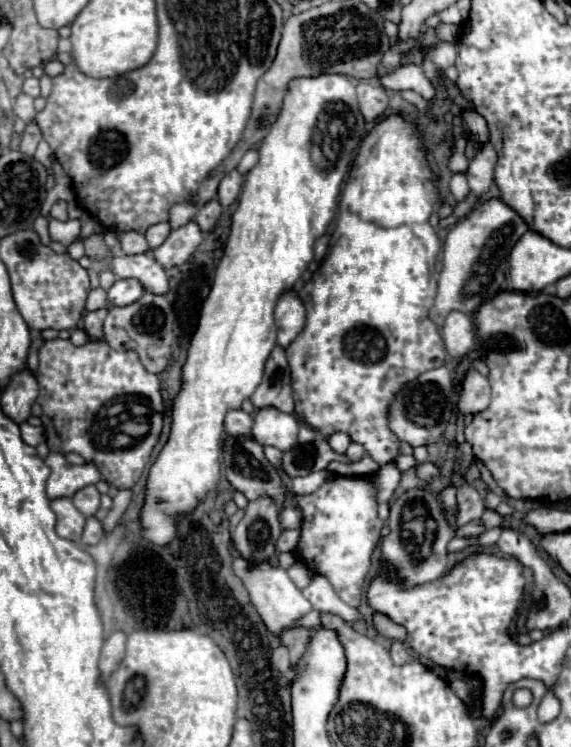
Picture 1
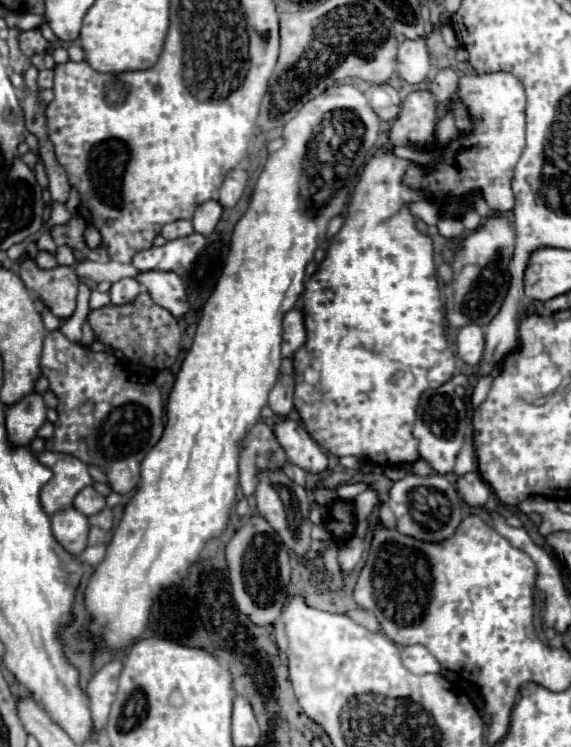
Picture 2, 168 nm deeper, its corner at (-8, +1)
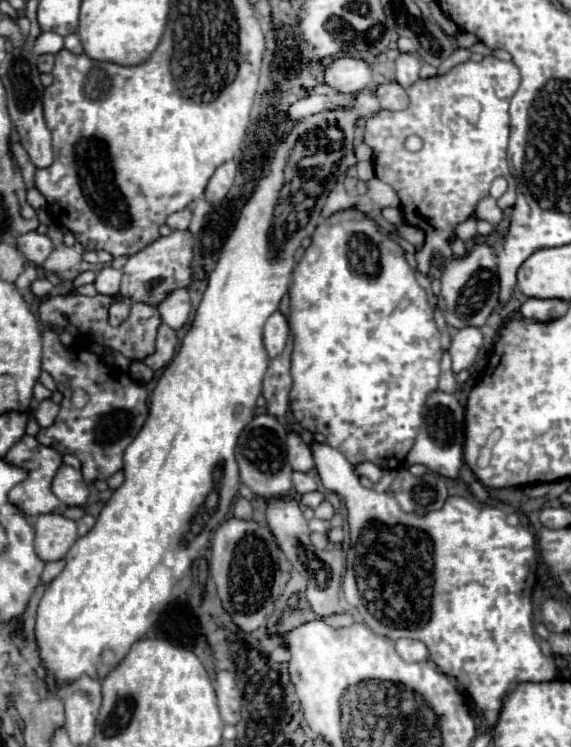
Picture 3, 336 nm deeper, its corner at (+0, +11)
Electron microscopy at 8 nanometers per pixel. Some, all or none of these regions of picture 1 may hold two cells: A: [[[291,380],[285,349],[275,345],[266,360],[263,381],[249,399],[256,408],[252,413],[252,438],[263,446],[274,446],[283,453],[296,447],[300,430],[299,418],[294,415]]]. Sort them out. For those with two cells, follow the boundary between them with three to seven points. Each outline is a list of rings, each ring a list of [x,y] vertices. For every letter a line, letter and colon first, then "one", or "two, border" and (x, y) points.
A: two, border (256, 409), (272, 406), (278, 410), (293, 413)

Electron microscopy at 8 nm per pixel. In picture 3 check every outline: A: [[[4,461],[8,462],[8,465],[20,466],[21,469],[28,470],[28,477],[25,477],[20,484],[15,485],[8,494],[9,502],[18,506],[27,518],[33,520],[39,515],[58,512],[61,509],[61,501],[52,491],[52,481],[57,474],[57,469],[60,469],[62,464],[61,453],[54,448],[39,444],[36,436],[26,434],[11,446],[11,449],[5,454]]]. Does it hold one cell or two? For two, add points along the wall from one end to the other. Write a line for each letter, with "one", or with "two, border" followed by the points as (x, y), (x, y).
A: one

